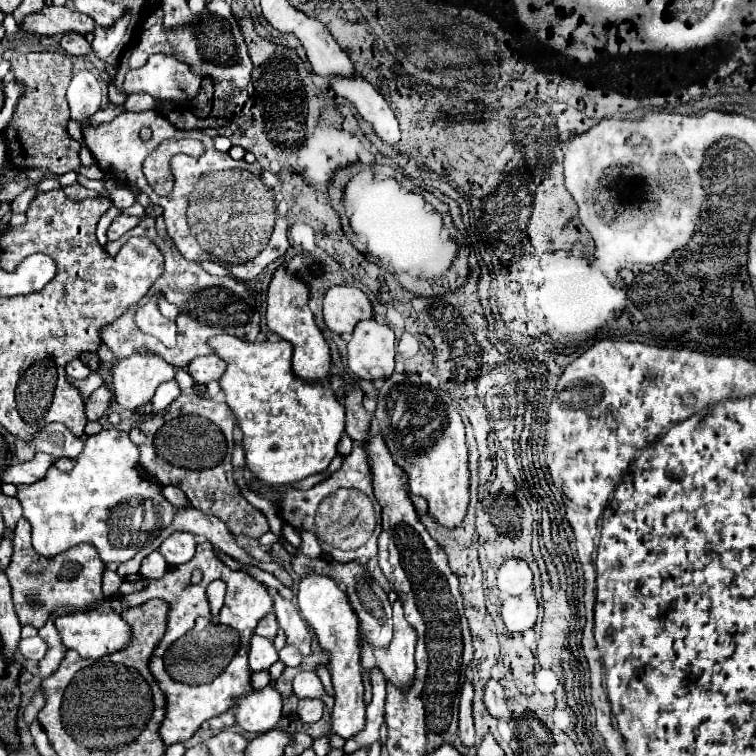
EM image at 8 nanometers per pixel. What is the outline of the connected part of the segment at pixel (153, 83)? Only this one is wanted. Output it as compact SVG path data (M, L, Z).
M151 55L141 69L131 69L125 75L123 91L127 95L147 93L153 99L185 105L197 95L199 83L201 77L195 77L189 65L171 55Z

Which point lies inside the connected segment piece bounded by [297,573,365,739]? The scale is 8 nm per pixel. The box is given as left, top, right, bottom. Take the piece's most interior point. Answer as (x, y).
(324, 606)

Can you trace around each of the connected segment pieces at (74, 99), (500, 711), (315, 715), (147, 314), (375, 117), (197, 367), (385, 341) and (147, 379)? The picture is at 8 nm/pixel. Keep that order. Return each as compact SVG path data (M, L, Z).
M87 69L75 73L67 89L67 101L73 119L83 121L95 115L101 109L101 85L97 77Z
M491 679L491 681L487 683L487 687L485 687L485 697L483 697L483 701L485 701L485 705L487 705L487 709L489 709L489 713L491 713L493 717L503 719L503 721L511 721L513 713L511 713L511 709L507 707L507 699L505 699L505 695L503 695L501 683L497 683L497 681Z
M299 699L299 709L297 715L303 723L315 723L323 717L325 711L325 703L321 699Z
M155 293L149 299L149 303L137 307L135 323L137 323L139 331L157 337L165 347L173 347L175 337L177 337L177 325L161 315L161 311L159 311L159 301L161 299L165 299L163 293Z
M355 75L351 79L335 79L331 81L335 93L339 97L349 99L359 115L373 127L377 137L389 145L397 145L401 139L399 123L389 107L389 103L383 99L379 91L373 89L363 77Z
M205 355L205 357L197 357L195 361L189 363L187 371L189 375L197 381L197 383L209 383L219 379L225 373L225 363L219 355Z
M375 319L361 321L347 343L349 369L367 381L389 379L395 373L395 333Z
M135 353L121 359L113 369L113 393L121 407L137 409L151 401L155 389L175 377L175 369L161 357Z

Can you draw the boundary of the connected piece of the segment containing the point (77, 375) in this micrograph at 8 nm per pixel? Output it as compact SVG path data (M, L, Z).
M77 359L77 361L71 361L71 363L67 365L67 375L73 377L73 379L87 379L89 373L91 373L89 367L85 367L79 359Z

